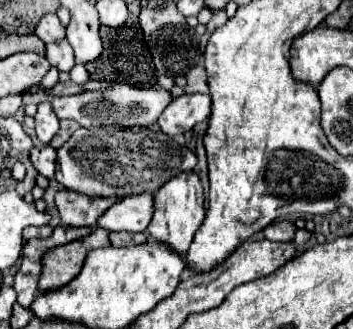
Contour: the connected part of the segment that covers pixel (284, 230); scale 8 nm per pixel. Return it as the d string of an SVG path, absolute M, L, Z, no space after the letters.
M279 220L279 222L273 222L271 226L267 226L263 230L263 236L271 242L291 242L293 236L295 236L295 224L289 222L289 220Z

